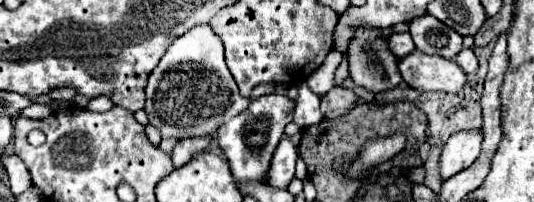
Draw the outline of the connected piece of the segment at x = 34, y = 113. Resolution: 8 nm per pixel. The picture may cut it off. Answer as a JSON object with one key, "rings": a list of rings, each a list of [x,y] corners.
{"rings":[[[33,104],[23,110],[23,116],[31,120],[41,120],[41,118],[47,118],[49,114],[51,114],[51,108],[47,104]]]}

